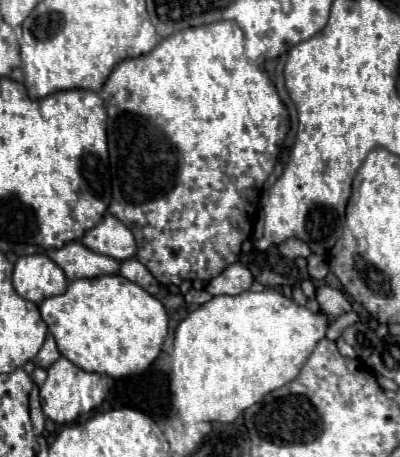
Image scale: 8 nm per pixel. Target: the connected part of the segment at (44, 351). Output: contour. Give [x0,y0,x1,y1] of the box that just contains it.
[33,335,61,369]

